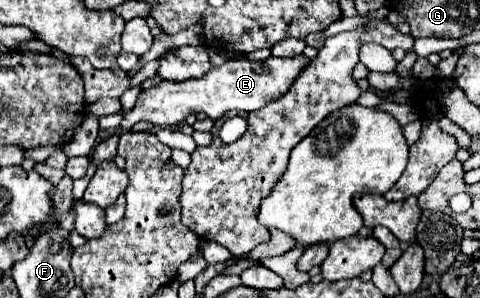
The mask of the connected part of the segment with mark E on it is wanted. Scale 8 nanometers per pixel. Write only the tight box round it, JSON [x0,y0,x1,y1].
[118,55,310,133]

